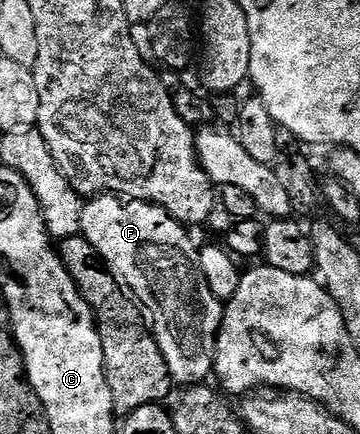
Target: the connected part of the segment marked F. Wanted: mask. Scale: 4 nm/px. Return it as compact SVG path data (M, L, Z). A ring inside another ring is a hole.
M99 195L90 198L81 209L80 213L80 229L82 237L91 242L95 246L95 253L99 253L102 262L112 265L118 272L118 278L126 285L128 292L132 298L143 308L144 314L147 316L148 326L153 333L153 340L159 345L159 349L163 353L163 357L167 361L167 369L169 370L169 378L177 385L201 385L206 382L205 379L214 374L213 354L217 348L217 331L221 327L221 317L223 314L223 303L216 299L208 288L207 281L203 277L200 265L197 263L198 248L193 247L193 243L189 240L186 224L181 223L178 219L173 219L167 212L154 205L154 203L144 203L138 199L128 200L124 197L115 195Z

